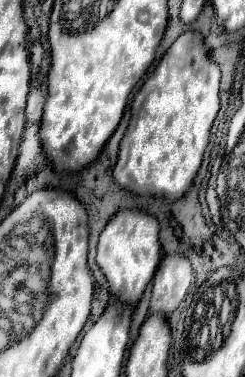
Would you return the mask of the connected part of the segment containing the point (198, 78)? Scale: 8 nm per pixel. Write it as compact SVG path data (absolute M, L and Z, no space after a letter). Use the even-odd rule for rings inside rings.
M188 31L180 35L172 43L172 47L164 53L154 73L144 81L144 85L132 99L130 123L120 143L118 163L114 167L114 181L130 193L138 193L138 195L148 193L168 199L180 199L192 185L202 165L202 157L210 137L210 127L220 109L218 87L220 87L220 67L208 55L204 47L204 37L198 31Z

